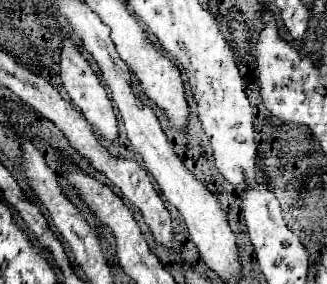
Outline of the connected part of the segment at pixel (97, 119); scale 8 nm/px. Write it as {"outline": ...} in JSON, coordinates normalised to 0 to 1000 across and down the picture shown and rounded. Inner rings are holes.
{"outline":[[[196,134],[190,148],[190,211],[183,211],[183,239],[190,239],[190,303],[202,310],[220,366],[257,401],[257,415],[269,423],[269,437],[281,444],[281,458],[294,472],[306,472],[318,493],[330,500],[355,500],[361,493],[361,423],[349,401],[349,373],[312,303],[312,289],[300,282],[294,254],[281,246],[281,232],[263,218],[263,204],[239,183],[232,155],[208,134]]]}

